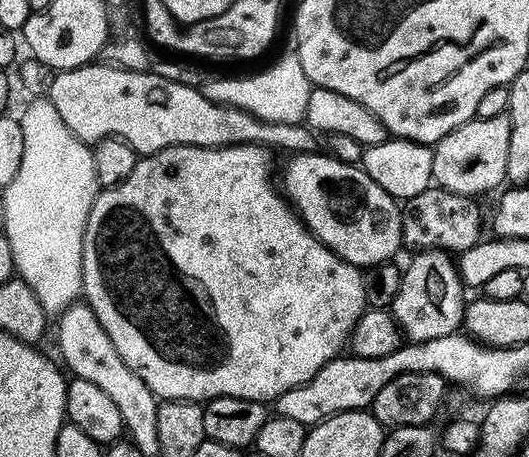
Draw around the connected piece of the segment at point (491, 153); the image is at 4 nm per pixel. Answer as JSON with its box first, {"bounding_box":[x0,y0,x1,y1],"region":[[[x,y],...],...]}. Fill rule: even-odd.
{"bounding_box":[432,112,511,198],"region":[[[506,112],[494,115],[492,118],[476,117],[474,121],[466,121],[449,135],[445,135],[433,146],[432,175],[438,188],[448,189],[460,197],[474,198],[475,193],[487,193],[499,184],[507,181],[507,160],[509,159],[509,135],[511,134],[511,119]]]}

